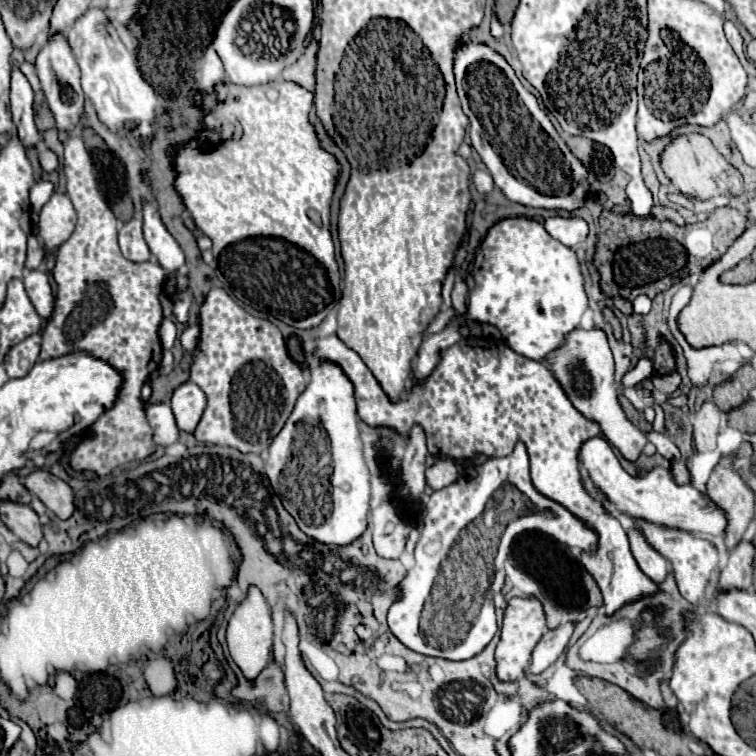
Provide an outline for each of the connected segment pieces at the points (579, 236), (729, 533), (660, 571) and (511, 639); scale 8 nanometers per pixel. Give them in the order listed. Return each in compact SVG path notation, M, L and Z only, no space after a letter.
M552 216L544 222L546 232L562 242L568 248L574 248L576 244L584 242L588 236L588 224L582 218L562 218L562 216Z
M734 454L720 458L706 484L706 494L726 512L726 544L732 550L742 540L750 520L754 518L754 494L742 474L734 468Z
M632 528L628 532L628 538L630 538L632 556L638 562L640 570L648 578L652 578L652 582L656 582L660 586L668 576L668 562L650 544L646 544L646 540L642 538L642 534L636 528Z
M512 598L504 612L502 634L496 646L496 676L500 682L516 682L524 676L524 668L530 662L530 652L538 644L546 630L546 618L542 604L536 598Z

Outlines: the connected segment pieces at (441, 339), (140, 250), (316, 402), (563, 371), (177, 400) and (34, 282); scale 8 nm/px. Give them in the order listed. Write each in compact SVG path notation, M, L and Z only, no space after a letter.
M456 318L456 322L452 326L448 326L446 330L442 330L440 334L430 334L424 338L424 342L420 346L416 368L414 368L416 384L424 384L428 380L428 376L432 374L432 370L436 368L436 364L440 362L442 352L460 340L460 334L458 334L460 322L464 322L464 320Z
M134 216L130 222L126 222L118 234L118 244L124 254L124 258L132 262L146 262L150 260L150 248L144 242L142 236L142 218Z
M322 362L312 370L306 392L268 448L266 474L300 530L316 542L348 546L364 534L370 512L370 472L358 432L354 390L340 366Z
M574 330L568 334L566 344L548 356L548 364L566 390L572 404L590 420L598 422L602 434L628 458L636 460L648 442L644 432L640 432L626 416L618 404L618 394L614 390L614 360L608 348L608 340L602 330Z
M186 382L178 386L172 394L172 412L176 416L178 428L188 434L194 434L206 404L208 404L206 394L194 382Z
M30 270L24 276L24 286L26 286L26 292L28 292L36 312L42 318L48 318L52 314L52 308L54 308L54 292L50 286L48 274L42 270Z

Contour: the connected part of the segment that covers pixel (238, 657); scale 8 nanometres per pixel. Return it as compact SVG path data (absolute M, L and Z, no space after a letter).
M256 586L248 588L248 596L236 606L234 614L230 616L226 626L226 642L228 642L230 658L242 670L246 680L254 682L260 676L260 672L270 664L272 644L274 644L274 624L272 624L270 606Z

